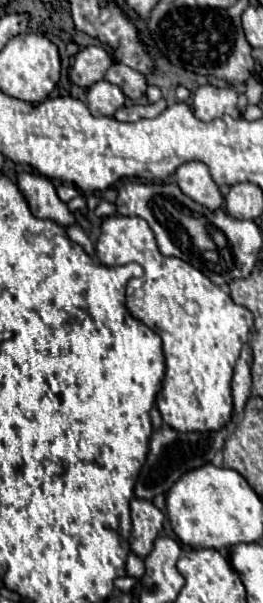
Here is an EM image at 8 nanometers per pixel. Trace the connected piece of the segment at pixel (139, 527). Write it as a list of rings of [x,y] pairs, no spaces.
[[[131,499],[131,521],[133,531],[129,537],[131,551],[141,559],[153,549],[153,543],[163,529],[165,515],[147,499]]]

